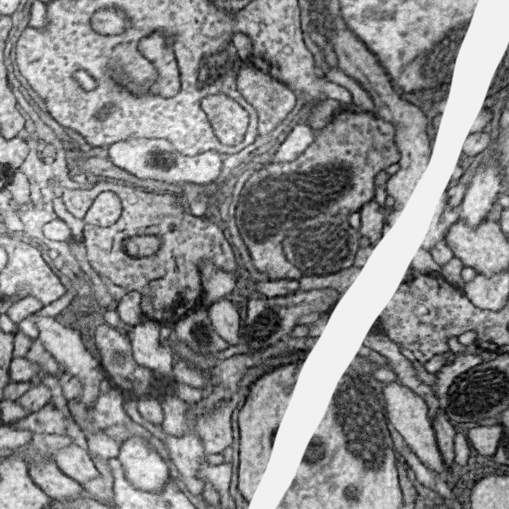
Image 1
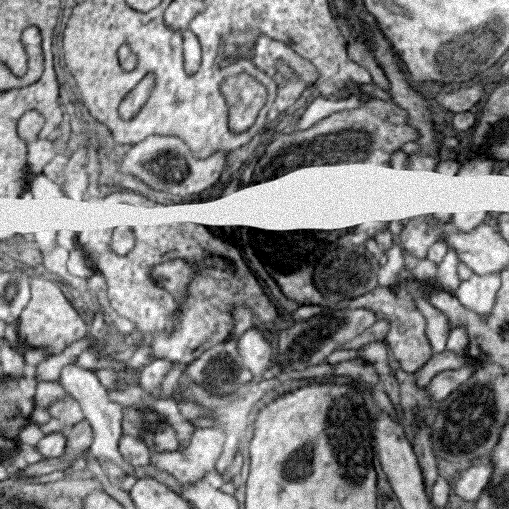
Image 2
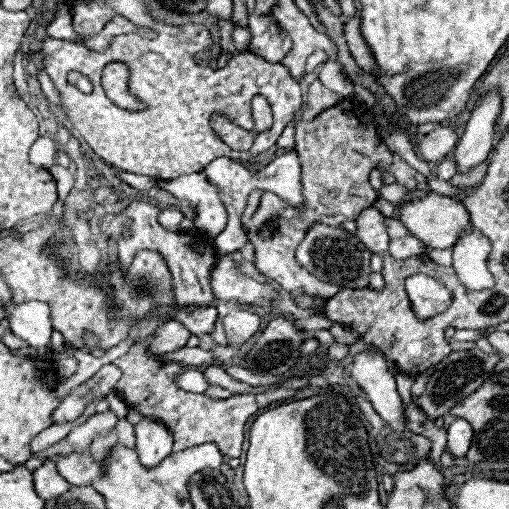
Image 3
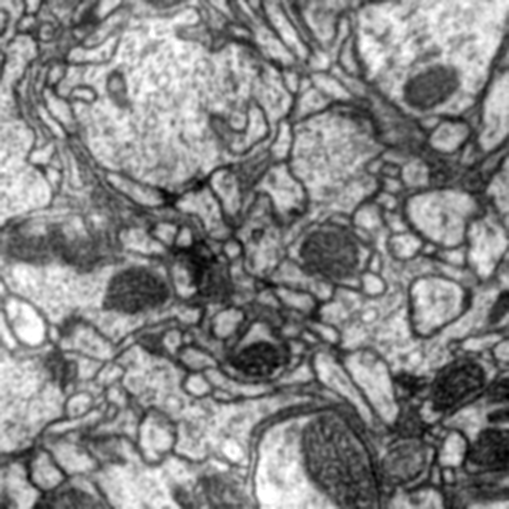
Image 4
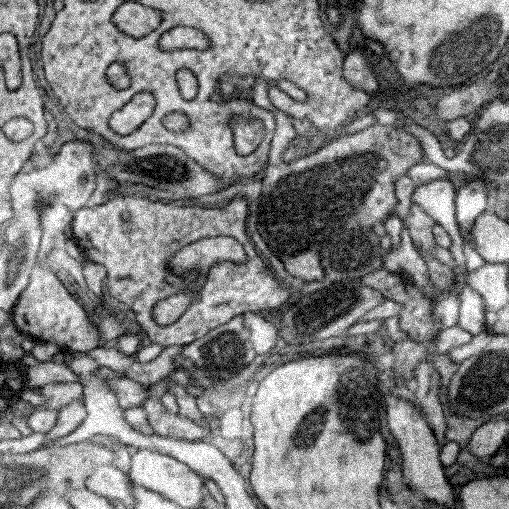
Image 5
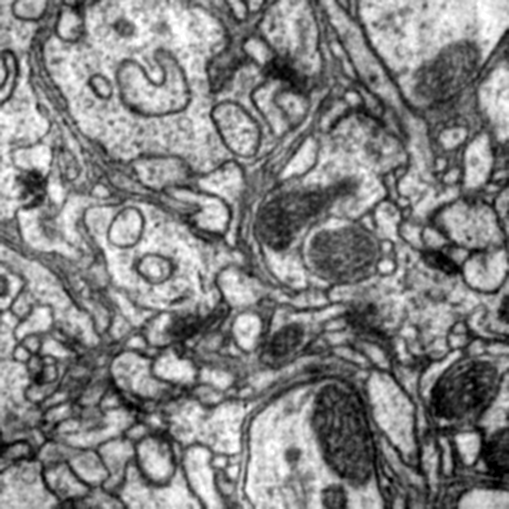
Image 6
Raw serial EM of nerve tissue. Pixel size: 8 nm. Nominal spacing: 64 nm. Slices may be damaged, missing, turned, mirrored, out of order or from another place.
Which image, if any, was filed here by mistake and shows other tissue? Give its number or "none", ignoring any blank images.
none

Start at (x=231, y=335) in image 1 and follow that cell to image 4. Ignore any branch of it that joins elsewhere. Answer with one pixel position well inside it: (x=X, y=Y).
(x=227, y=324)

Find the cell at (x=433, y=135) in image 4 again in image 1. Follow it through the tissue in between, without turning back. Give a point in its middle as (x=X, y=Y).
(x=473, y=145)

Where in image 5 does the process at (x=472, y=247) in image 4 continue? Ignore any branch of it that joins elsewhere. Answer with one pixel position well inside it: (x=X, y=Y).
(x=491, y=282)

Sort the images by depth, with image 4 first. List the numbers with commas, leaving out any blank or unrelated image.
4, 3, 6, 1, 2, 5

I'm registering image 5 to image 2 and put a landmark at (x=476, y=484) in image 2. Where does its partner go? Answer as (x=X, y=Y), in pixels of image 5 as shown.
(x=483, y=444)

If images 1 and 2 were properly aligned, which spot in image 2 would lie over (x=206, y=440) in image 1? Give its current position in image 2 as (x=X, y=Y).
(x=213, y=471)

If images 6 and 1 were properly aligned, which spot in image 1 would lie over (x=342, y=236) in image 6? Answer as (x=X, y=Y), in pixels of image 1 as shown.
(x=322, y=231)

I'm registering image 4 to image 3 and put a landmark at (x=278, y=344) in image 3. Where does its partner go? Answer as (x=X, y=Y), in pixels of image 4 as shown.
(x=270, y=344)

